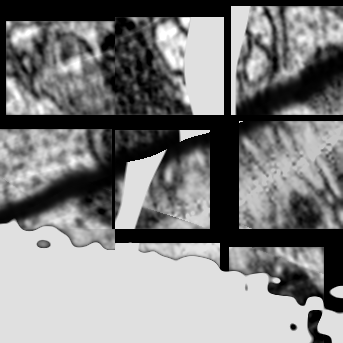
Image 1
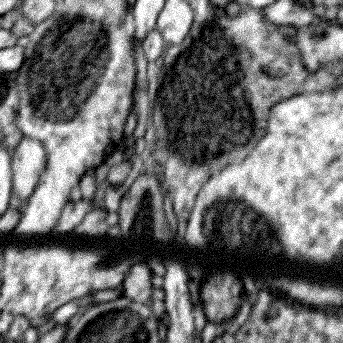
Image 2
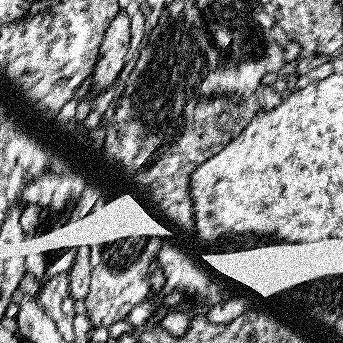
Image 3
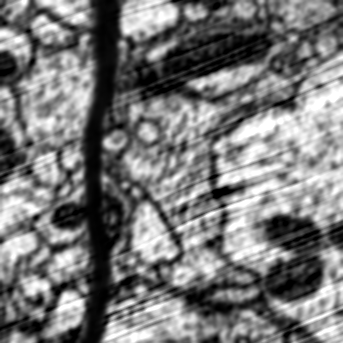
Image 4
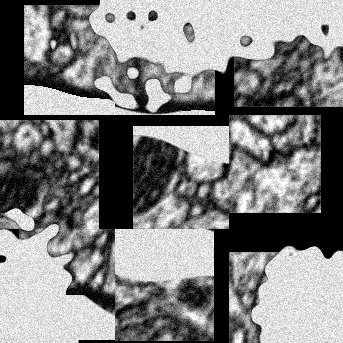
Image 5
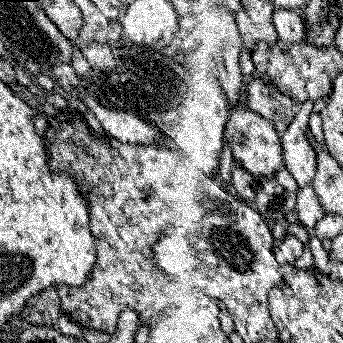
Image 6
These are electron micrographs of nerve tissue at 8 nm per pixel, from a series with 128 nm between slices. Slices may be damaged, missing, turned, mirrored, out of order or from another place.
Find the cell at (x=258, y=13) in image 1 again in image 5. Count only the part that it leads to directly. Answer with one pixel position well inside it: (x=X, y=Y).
(x=31, y=36)

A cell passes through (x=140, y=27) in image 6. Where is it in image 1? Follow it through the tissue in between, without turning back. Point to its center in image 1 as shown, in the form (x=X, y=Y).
(x=177, y=49)

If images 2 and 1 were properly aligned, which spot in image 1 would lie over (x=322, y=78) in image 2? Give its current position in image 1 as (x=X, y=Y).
(x=43, y=82)

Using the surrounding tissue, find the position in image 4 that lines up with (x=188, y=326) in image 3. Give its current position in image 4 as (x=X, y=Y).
(x=156, y=303)

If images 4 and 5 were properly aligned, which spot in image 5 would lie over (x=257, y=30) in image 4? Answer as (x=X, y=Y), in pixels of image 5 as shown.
(x=47, y=152)

